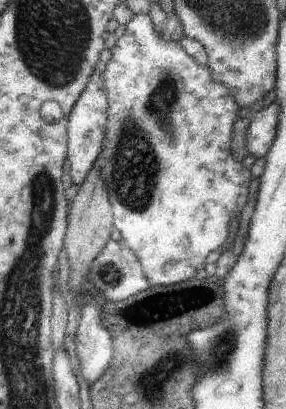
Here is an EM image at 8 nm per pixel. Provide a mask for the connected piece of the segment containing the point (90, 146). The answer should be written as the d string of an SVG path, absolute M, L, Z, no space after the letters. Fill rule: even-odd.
M111 47L102 51L101 58L94 68L93 76L87 84L86 90L78 99L78 108L74 108L74 116L70 116L70 176L73 184L85 183L86 177L93 166L100 160L109 124L109 96L105 85L105 70L107 64L113 60Z

